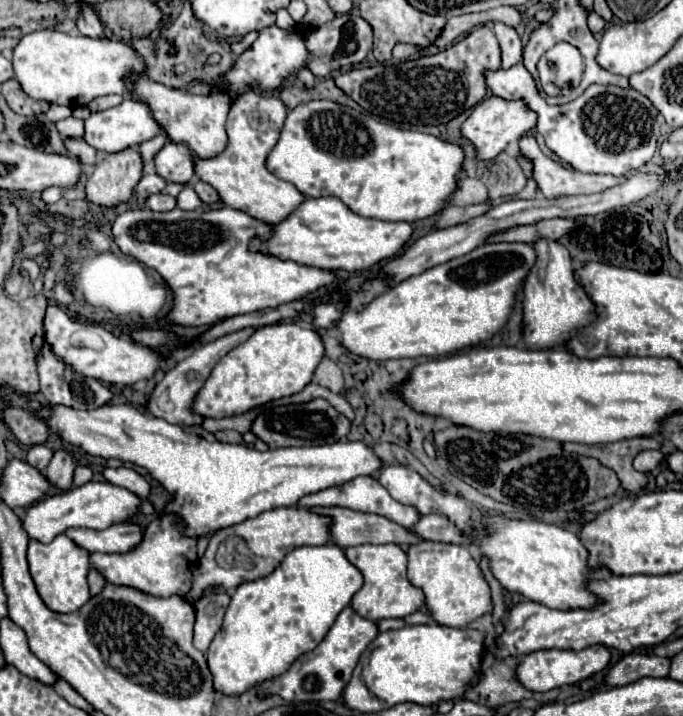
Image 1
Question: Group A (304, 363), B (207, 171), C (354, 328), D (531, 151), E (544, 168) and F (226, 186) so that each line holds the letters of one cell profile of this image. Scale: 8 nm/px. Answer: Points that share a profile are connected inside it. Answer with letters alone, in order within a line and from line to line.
A
B F
C
D E

